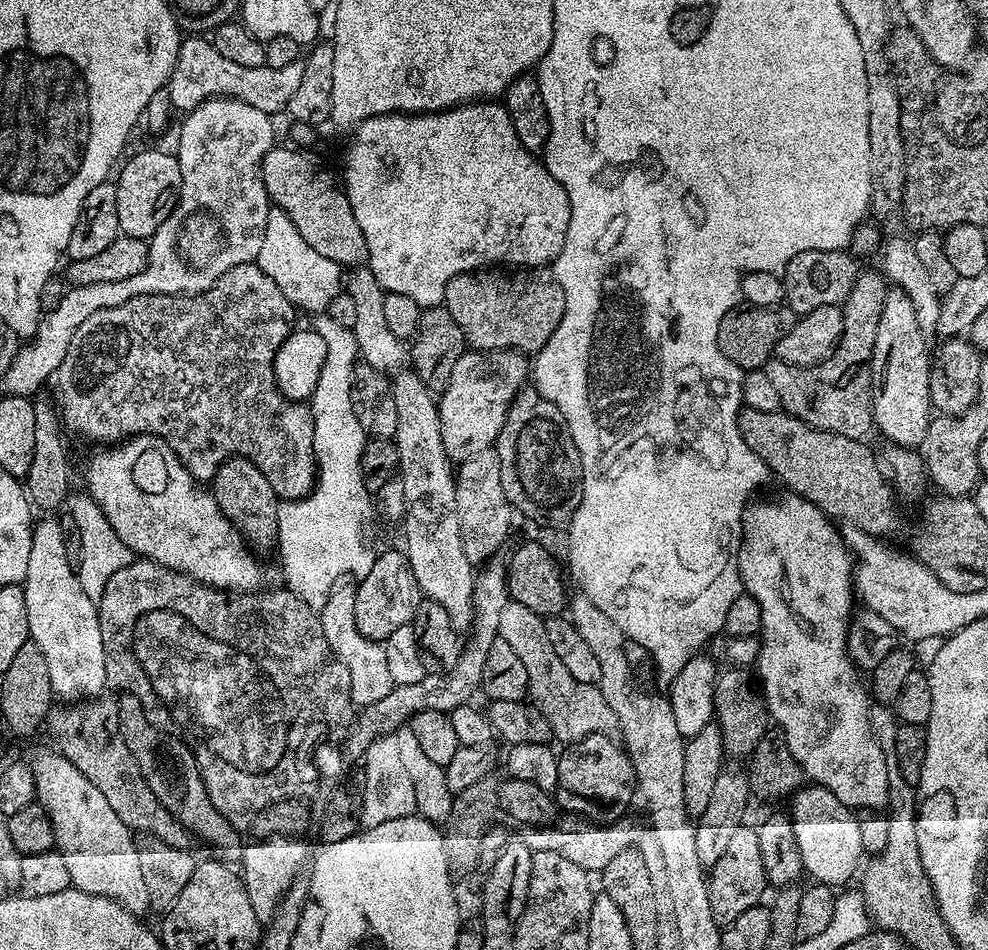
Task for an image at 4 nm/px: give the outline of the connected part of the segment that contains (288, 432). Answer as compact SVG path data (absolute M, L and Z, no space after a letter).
M239 264L222 278L210 290L195 296L169 296L168 294L150 294L138 296L128 302L122 302L120 306L110 306L104 310L98 310L96 314L90 314L74 338L70 338L70 350L66 350L66 358L62 358L62 366L56 371L54 385L60 395L58 399L58 412L62 417L65 429L77 432L88 440L97 440L100 446L108 446L113 442L124 442L133 436L157 436L165 440L172 447L174 454L186 466L186 470L198 482L211 482L216 476L217 470L229 456L245 456L270 482L272 489L276 491L281 501L301 500L307 496L316 485L316 455L314 454L314 426L312 425L312 409L307 403L288 400L280 393L280 387L276 385L274 374L274 358L276 352L282 346L282 342L294 331L292 319L298 315L297 309L288 301L286 294L278 290L278 285L270 274L260 269L259 264Z

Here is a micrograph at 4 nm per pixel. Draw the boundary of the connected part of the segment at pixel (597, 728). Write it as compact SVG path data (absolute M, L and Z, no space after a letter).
M510 602L499 615L499 639L510 642L510 647L518 658L522 658L522 666L526 666L528 675L528 691L531 703L546 718L552 727L552 736L563 742L575 742L595 732L611 733L616 728L616 715L610 710L606 698L602 698L599 687L595 684L583 684L574 678L566 666L554 654L554 646L550 646L550 638L546 638L545 617L534 614L534 610L526 610L526 606Z

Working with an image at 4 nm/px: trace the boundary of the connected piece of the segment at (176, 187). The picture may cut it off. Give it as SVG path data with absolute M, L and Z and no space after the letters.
M148 148L145 152L136 152L123 161L118 175L115 177L118 194L118 226L121 233L139 240L148 240L166 222L166 218L180 201L182 186L182 170L171 151L159 152L156 148Z

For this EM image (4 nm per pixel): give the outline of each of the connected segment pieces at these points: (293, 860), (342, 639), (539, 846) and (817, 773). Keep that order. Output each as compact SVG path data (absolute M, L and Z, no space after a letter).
M269 836L252 842L256 844L243 845L238 868L257 920L271 921L281 911L280 903L284 904L286 900L284 895L291 890L292 883L300 876L300 871L309 867L310 852L308 856L308 848L304 842L295 836Z
M337 586L333 588L326 602L318 610L322 622L322 634L326 634L326 642L330 642L330 650L350 670L350 690L352 703L367 706L378 702L378 698L386 698L393 690L390 670L386 666L386 650L379 640L367 640L358 630L358 622L354 622L355 591L351 587Z
M564 818L559 821L560 828L557 826L528 826L523 829L524 833L519 833L518 839L526 847L534 852L550 850L554 854L562 854L562 858L575 862L577 866L582 866L590 874L603 873L606 866L618 854L629 851L632 844L639 838L640 832L632 824L627 824L627 819L621 818L615 824L593 824L590 820L583 818Z
M783 494L777 500L760 500L749 503L744 510L744 531L740 538L740 553L736 556L736 571L740 573L740 582L743 591L758 602L762 610L762 624L760 626L760 653L756 655L754 665L755 675L758 677L758 688L764 698L764 705L768 707L769 717L774 721L782 733L784 741L790 746L790 754L802 766L805 777L813 785L830 790L838 802L842 802L850 810L884 810L888 806L888 771L886 758L882 754L880 744L872 735L872 717L870 715L870 700L866 695L866 688L860 685L861 673L848 657L848 621L854 615L852 600L854 602L853 587L853 555L849 552L841 529L818 506L814 506L806 498L795 494Z

